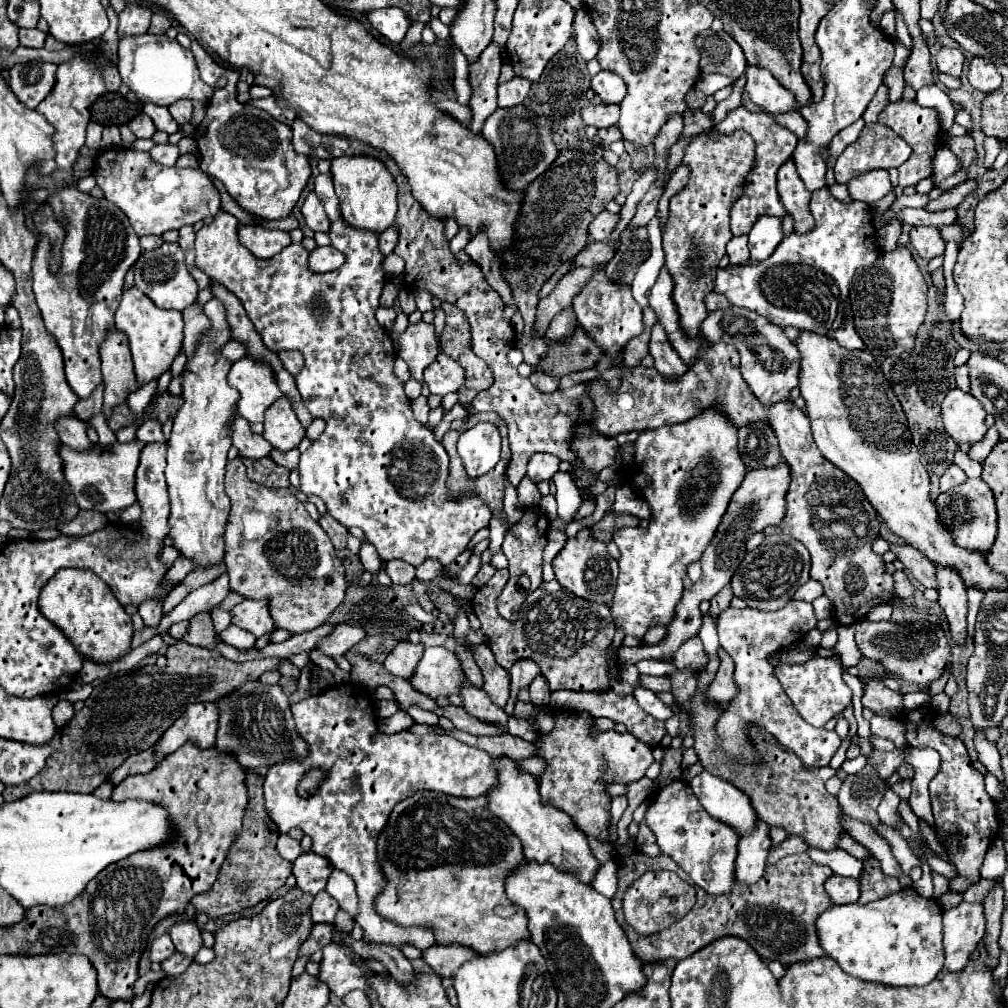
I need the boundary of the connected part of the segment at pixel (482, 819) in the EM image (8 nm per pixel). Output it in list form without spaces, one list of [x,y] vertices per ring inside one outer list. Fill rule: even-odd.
[[[422,791],[400,801],[392,809],[388,823],[376,841],[378,863],[386,879],[386,885],[374,899],[374,909],[380,917],[386,917],[402,927],[430,927],[436,943],[466,945],[480,955],[506,949],[508,945],[514,945],[514,941],[530,937],[526,929],[528,917],[522,907],[516,907],[510,917],[500,917],[498,913],[500,909],[512,905],[504,893],[506,873],[526,859],[516,835],[510,833],[498,817],[492,817],[484,805],[484,797],[466,799],[436,791]],[[456,877],[460,877],[460,883],[454,881]]]

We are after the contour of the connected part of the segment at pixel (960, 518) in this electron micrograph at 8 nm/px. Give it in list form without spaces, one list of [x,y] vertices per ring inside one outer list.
[[[966,479],[948,493],[936,497],[936,509],[942,525],[952,533],[954,545],[970,551],[986,551],[996,537],[996,503],[992,491],[982,479]]]

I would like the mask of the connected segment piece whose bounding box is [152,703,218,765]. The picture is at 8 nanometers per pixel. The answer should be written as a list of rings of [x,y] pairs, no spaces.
[[[196,703],[188,705],[184,715],[178,717],[166,733],[156,741],[154,749],[154,763],[162,763],[164,757],[172,755],[178,747],[184,743],[192,741],[200,749],[210,749],[214,747],[216,739],[216,717],[218,717],[218,707],[212,703]]]

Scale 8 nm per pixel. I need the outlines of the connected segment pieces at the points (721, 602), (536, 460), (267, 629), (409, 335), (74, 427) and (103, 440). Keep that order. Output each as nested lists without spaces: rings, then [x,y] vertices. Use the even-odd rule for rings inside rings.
[[[726,585],[720,593],[716,593],[710,599],[710,615],[718,617],[718,613],[722,613],[730,605],[730,599],[732,599],[732,589],[730,589],[730,585]]]
[[[534,453],[532,459],[528,461],[528,477],[538,483],[538,481],[550,481],[552,475],[558,471],[560,459],[552,457],[548,453]]]
[[[242,601],[232,611],[232,623],[240,629],[254,633],[256,637],[264,633],[272,633],[272,617],[268,617],[268,603],[266,601]]]
[[[424,321],[416,325],[408,325],[408,329],[394,339],[398,345],[398,357],[402,357],[412,373],[412,379],[422,383],[421,394],[425,397],[430,396],[430,391],[424,379],[422,371],[426,369],[428,363],[432,363],[438,355],[438,343],[434,337],[434,325],[426,325]]]
[[[68,417],[64,421],[60,421],[60,425],[56,425],[60,441],[76,451],[86,451],[90,447],[94,447],[88,437],[86,437],[86,423],[82,423],[76,417]]]
[[[98,413],[98,417],[96,417],[90,425],[94,425],[94,427],[98,429],[98,437],[100,437],[98,445],[102,445],[102,447],[110,447],[110,445],[116,443],[116,433],[108,427],[108,423],[104,421],[104,415],[102,415],[102,413]]]

